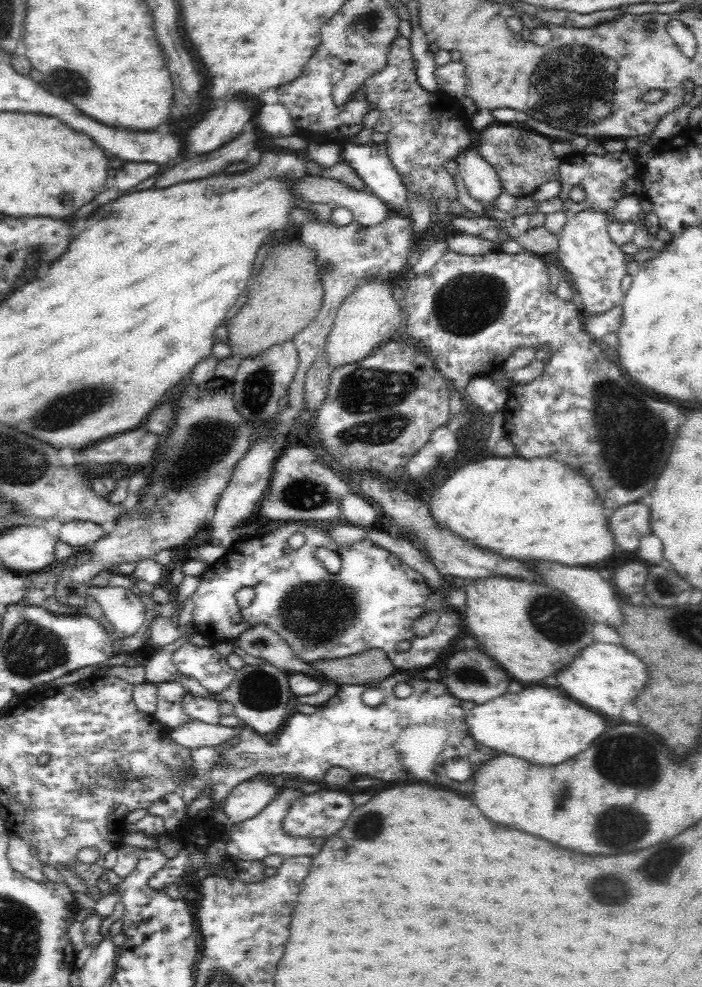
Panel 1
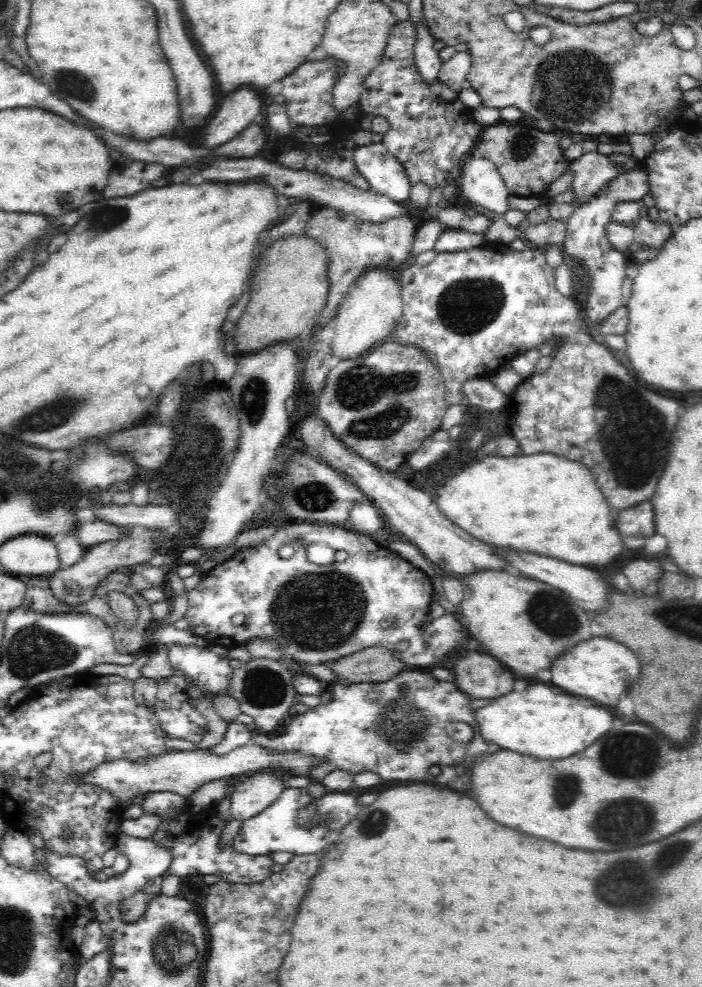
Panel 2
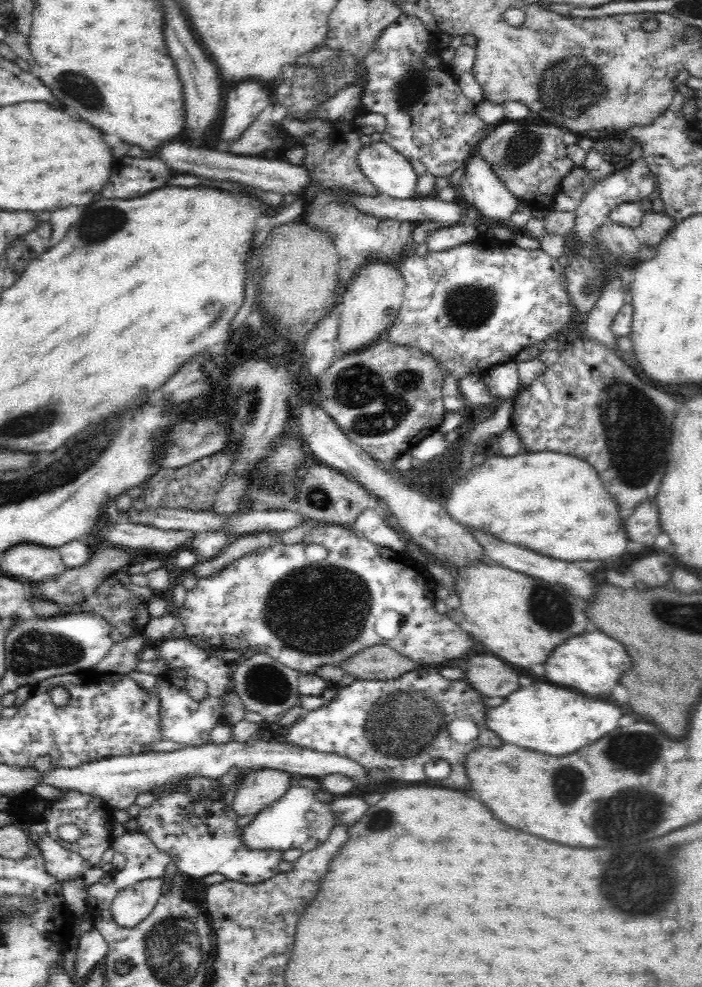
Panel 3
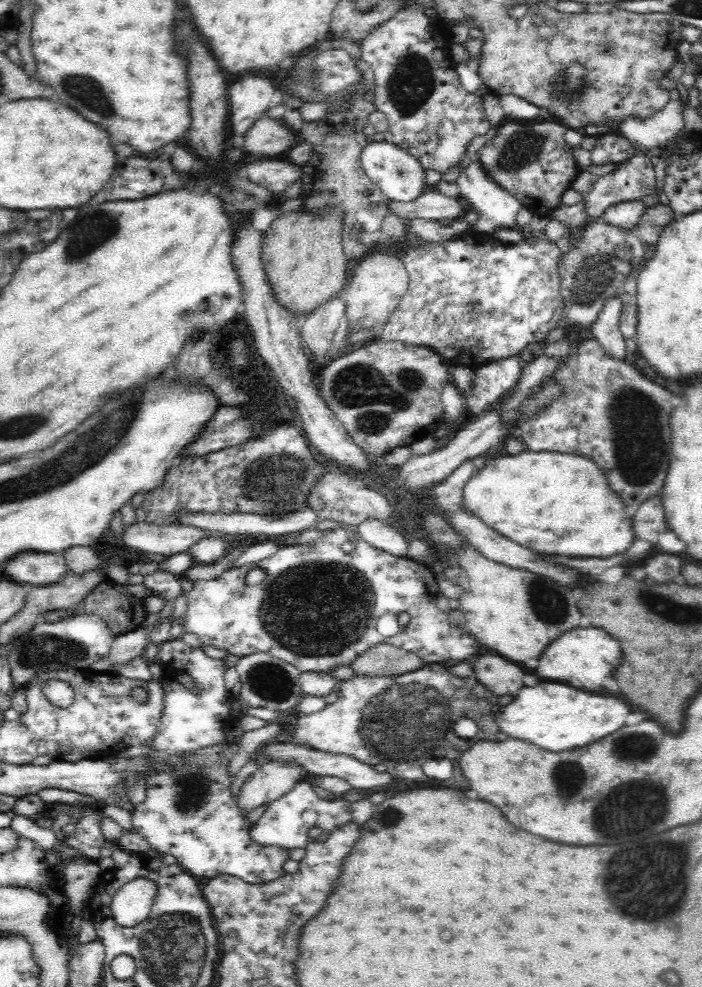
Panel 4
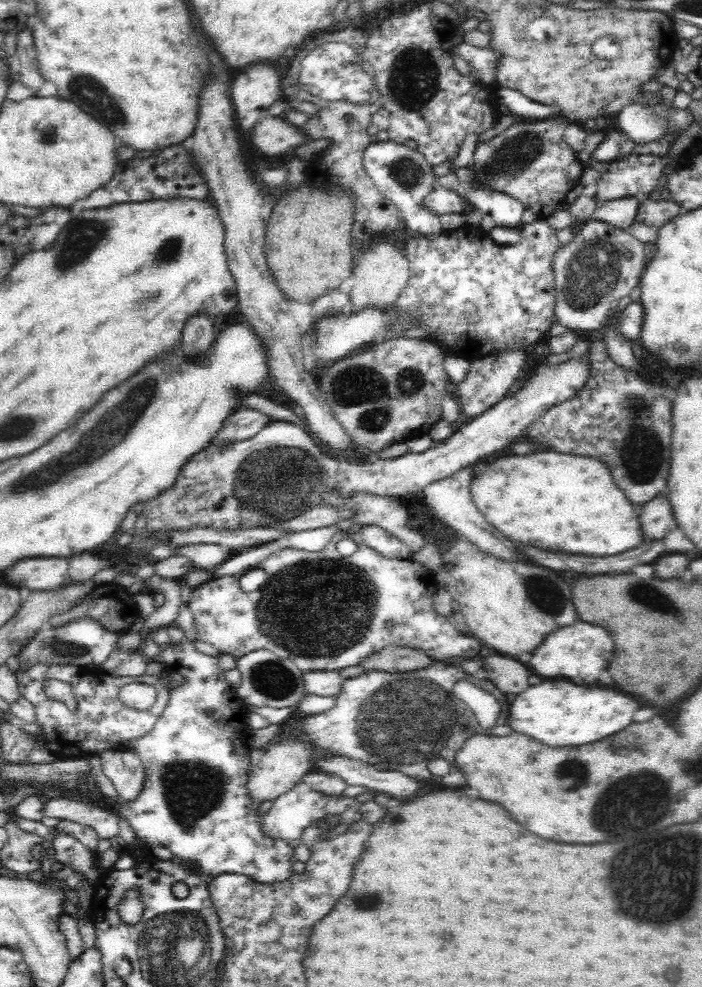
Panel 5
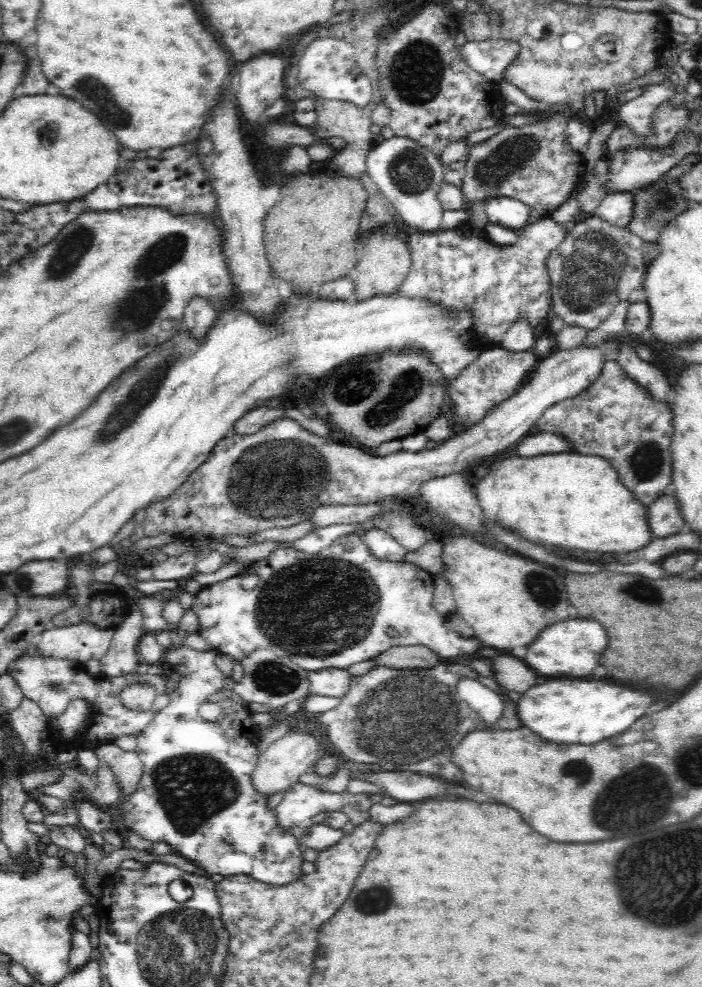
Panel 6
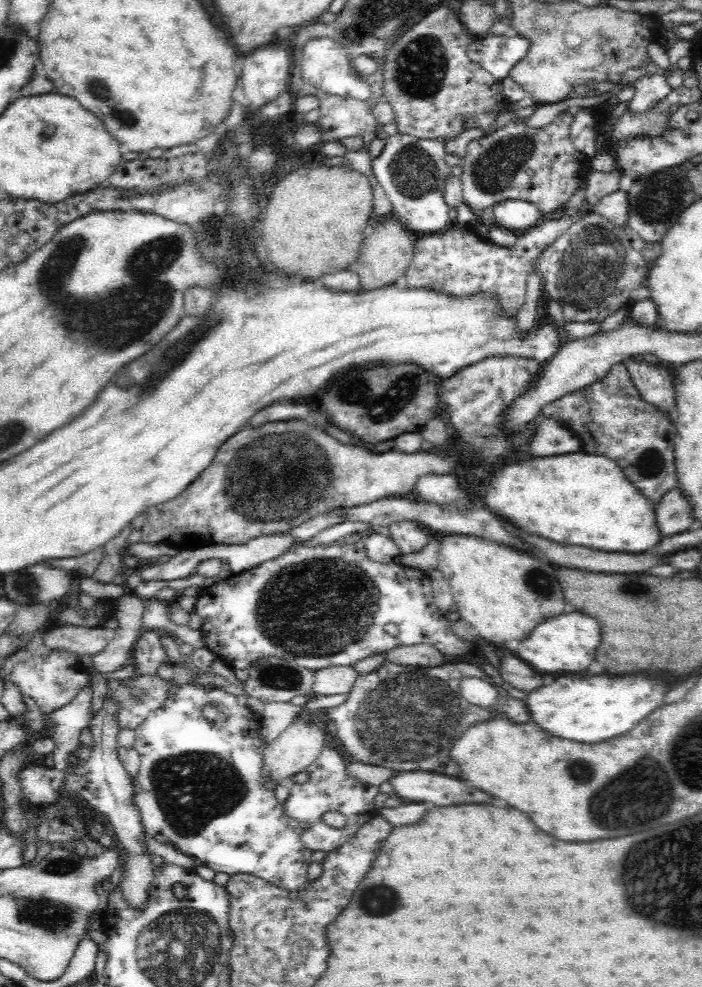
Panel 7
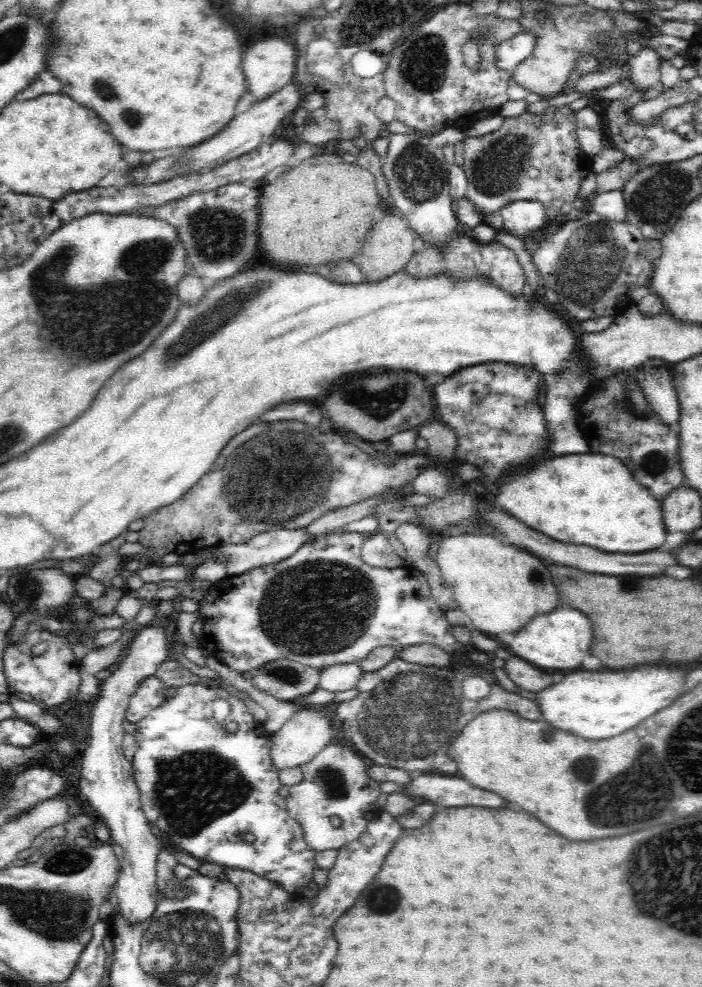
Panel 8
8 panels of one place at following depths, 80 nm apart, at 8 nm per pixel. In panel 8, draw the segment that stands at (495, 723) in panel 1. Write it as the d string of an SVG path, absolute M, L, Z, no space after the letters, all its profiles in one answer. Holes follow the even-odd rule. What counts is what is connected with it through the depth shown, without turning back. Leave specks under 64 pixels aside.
M642 666L638 670L626 672L574 672L564 680L556 682L536 693L534 703L540 707L540 719L550 723L552 727L586 740L599 741L612 738L634 728L640 720L646 720L658 710L670 706L678 698L678 688L686 678L686 670L680 668L664 668L664 666Z

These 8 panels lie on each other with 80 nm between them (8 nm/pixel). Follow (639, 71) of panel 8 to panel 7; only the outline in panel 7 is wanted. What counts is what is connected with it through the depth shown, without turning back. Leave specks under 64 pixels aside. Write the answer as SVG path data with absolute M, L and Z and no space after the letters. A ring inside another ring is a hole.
M654 74L640 77L635 82L634 90L634 96L627 102L626 110L636 116L645 113L649 108L656 106L657 102L664 100L672 88L666 77Z

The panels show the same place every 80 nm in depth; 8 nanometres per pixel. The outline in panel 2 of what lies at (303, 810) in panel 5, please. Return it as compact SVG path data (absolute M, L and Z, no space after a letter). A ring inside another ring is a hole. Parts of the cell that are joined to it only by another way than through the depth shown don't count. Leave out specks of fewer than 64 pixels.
M285 788L268 808L256 814L254 818L243 821L237 835L233 838L231 848L237 854L247 856L268 856L273 852L289 852L293 856L318 854L332 842L328 829L324 825L316 825L311 829L294 825L296 810L302 806L308 806L312 800L306 788Z

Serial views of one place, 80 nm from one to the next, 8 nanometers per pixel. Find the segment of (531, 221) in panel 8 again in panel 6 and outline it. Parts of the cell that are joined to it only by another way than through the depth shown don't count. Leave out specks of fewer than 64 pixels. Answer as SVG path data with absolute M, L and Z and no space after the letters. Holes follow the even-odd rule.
M494 196L486 198L481 203L487 216L487 222L509 229L520 229L528 224L530 207L518 199L508 196Z

